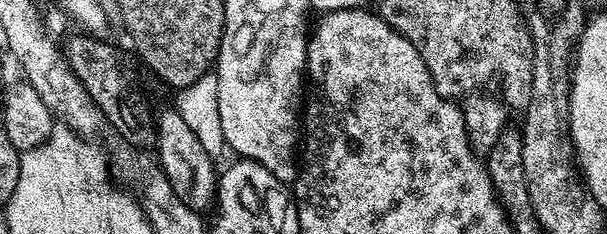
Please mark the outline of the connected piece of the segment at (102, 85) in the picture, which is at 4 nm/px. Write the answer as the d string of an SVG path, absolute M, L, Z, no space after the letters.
M78 33L65 43L67 63L73 69L73 73L87 86L87 91L96 103L106 104L106 99L123 99L116 109L115 115L119 118L121 126L127 130L127 135L139 146L139 149L151 149L155 147L155 115L153 107L146 103L137 92L131 91L123 71L119 68L119 59L109 44L103 43L102 38L86 33Z

